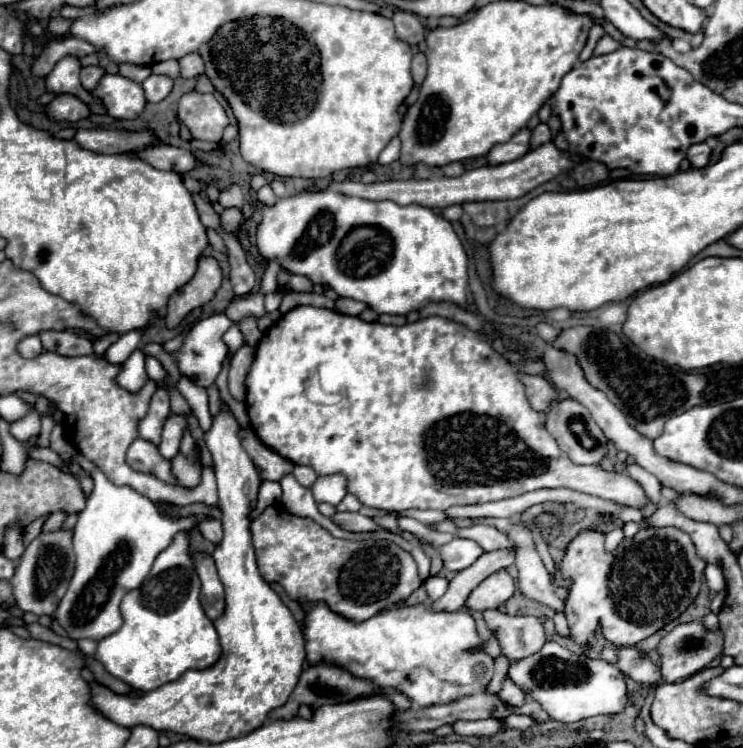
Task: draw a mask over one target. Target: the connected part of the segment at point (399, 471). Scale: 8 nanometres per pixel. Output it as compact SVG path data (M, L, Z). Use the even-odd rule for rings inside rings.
M297 306L297 308L293 308L291 312L287 312L281 320L277 320L277 322L263 334L263 338L261 338L261 342L259 342L259 346L257 346L257 352L255 352L255 362L253 362L253 366L251 366L251 370L249 370L249 376L247 376L247 400L245 400L245 406L247 406L249 420L251 420L251 428L255 430L257 438L259 438L265 446L269 446L271 450L275 450L275 452L281 454L283 458L291 460L293 464L299 464L299 466L311 466L311 468L317 472L317 476L329 476L329 474L339 474L339 472L343 472L343 476L347 478L347 490L349 490L353 496L357 496L361 504L371 506L371 508L397 510L397 512L401 512L401 510L409 510L409 508L419 508L419 510L447 510L449 506L457 506L457 504L467 506L467 504L477 504L477 502L491 502L491 500L513 498L513 496L521 496L521 494L525 494L525 492L537 490L537 488L571 488L571 490L585 492L585 494L591 494L591 496L599 496L599 498L603 498L603 500L611 500L611 502L617 502L617 504L621 504L621 506L631 506L631 508L645 508L645 506L649 504L649 496L645 494L643 486L641 486L639 482L635 482L629 474L607 472L607 470L603 470L599 464L575 466L575 464L567 458L567 454L563 454L563 452L559 450L555 438L551 438L551 434L547 434L547 430L545 430L545 422L543 422L543 414L541 414L541 412L535 412L535 410L529 406L527 396L525 396L525 386L521 384L521 380L519 380L519 376L517 376L517 370L515 370L507 360L503 360L501 354L497 354L497 352L493 350L493 346L489 344L489 340L487 340L481 332L473 332L473 330L469 330L467 326L463 326L463 324L459 324L459 322L453 322L453 320L449 320L449 318L431 316L431 318L427 318L427 320L419 320L419 322L415 322L415 324L385 326L385 324L379 324L379 322L365 322L365 320L361 320L361 318L357 318L357 316L345 316L345 314L339 314L339 312L335 312L335 310L327 310L327 308L317 308L317 306ZM315 370L317 370L317 378L319 378L321 390L327 392L327 394L337 394L337 396L339 396L339 400L337 400L335 404L319 404L319 402L313 402L313 400L309 398L309 394L307 394L307 392L309 392L309 378L315 376Z

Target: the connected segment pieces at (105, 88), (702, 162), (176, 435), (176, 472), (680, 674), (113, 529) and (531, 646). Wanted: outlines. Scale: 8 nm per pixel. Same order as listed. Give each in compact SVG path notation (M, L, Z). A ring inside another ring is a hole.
M105 74L91 94L101 100L103 108L113 118L131 120L145 108L145 94L141 84L119 74Z
M699 142L699 144L691 144L689 150L687 150L687 160L691 162L693 168L703 168L709 164L709 146L705 142Z
M169 416L167 422L163 424L163 432L161 432L161 442L157 444L159 454L165 460L171 460L177 452L179 452L179 440L181 440L181 432L187 428L187 422L183 416Z
M181 452L171 460L171 472L177 478L177 484L183 488L195 488L201 484L203 466L195 460L189 460Z
M689 622L675 626L669 634L665 634L657 646L657 652L661 656L661 672L665 682L675 682L693 676L695 672L709 666L715 658L723 654L723 630L707 630L703 622Z
M77 454L77 462L93 478L95 490L87 498L87 506L79 512L79 520L75 524L75 574L55 616L73 640L101 640L121 628L123 618L119 604L123 596L141 586L155 556L171 544L179 530L193 528L197 518L165 518L149 498L129 486L115 486L93 462L83 458L83 454Z
M483 610L481 616L485 624L495 630L501 652L509 664L537 654L545 644L543 624L533 616L509 616L499 610Z

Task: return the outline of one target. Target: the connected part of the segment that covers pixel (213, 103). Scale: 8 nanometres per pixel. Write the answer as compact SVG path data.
M195 94L195 102L179 102L177 116L197 140L219 142L229 124L227 112L213 94Z

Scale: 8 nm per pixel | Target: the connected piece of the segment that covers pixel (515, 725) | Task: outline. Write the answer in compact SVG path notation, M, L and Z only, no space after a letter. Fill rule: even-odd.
M509 715L501 720L503 730L525 730L531 726L531 718L522 715Z

